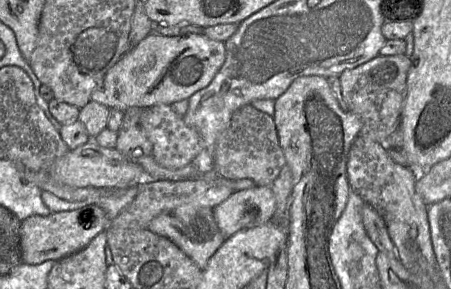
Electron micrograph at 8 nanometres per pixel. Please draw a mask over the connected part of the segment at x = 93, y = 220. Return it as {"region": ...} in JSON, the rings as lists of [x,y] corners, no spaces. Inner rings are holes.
{"region":[[[88,205],[73,211],[52,213],[48,216],[33,215],[22,221],[20,248],[22,262],[39,265],[45,261],[58,261],[85,247],[101,232],[110,227],[104,210],[96,205]]]}

